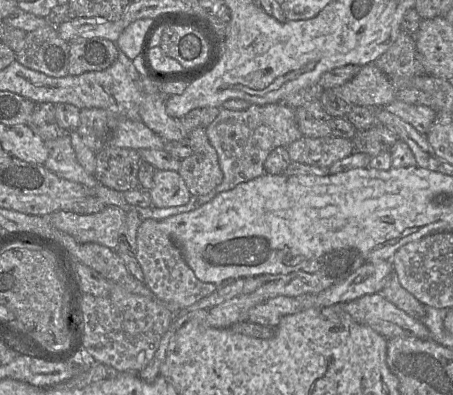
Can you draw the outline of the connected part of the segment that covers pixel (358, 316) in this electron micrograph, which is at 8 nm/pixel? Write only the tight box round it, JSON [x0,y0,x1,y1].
[320,293,431,339]

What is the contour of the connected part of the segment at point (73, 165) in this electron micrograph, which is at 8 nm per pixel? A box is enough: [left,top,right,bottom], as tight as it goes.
[44,134,100,189]

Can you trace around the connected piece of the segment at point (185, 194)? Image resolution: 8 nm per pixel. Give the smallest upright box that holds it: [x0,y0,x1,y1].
[150,170,192,208]

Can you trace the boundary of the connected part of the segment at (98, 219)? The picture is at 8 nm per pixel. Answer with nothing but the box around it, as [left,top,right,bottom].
[48,206,126,250]

